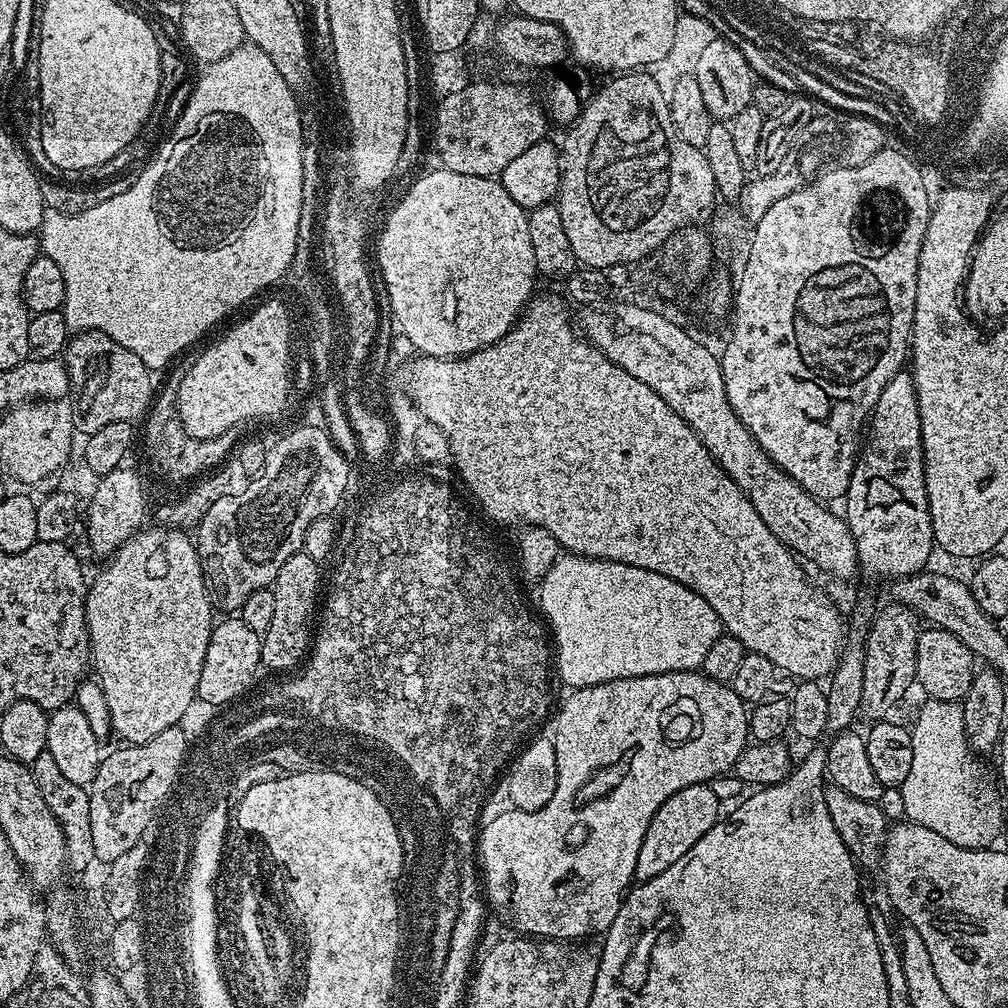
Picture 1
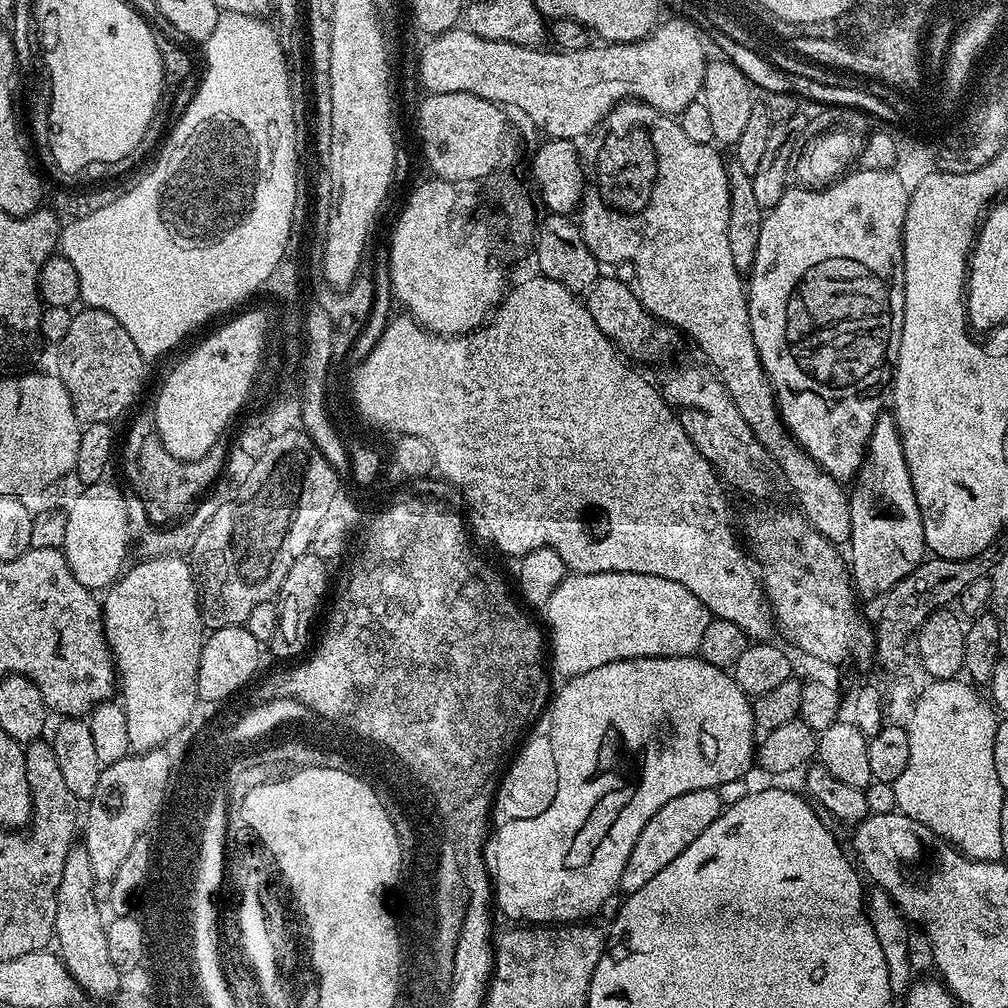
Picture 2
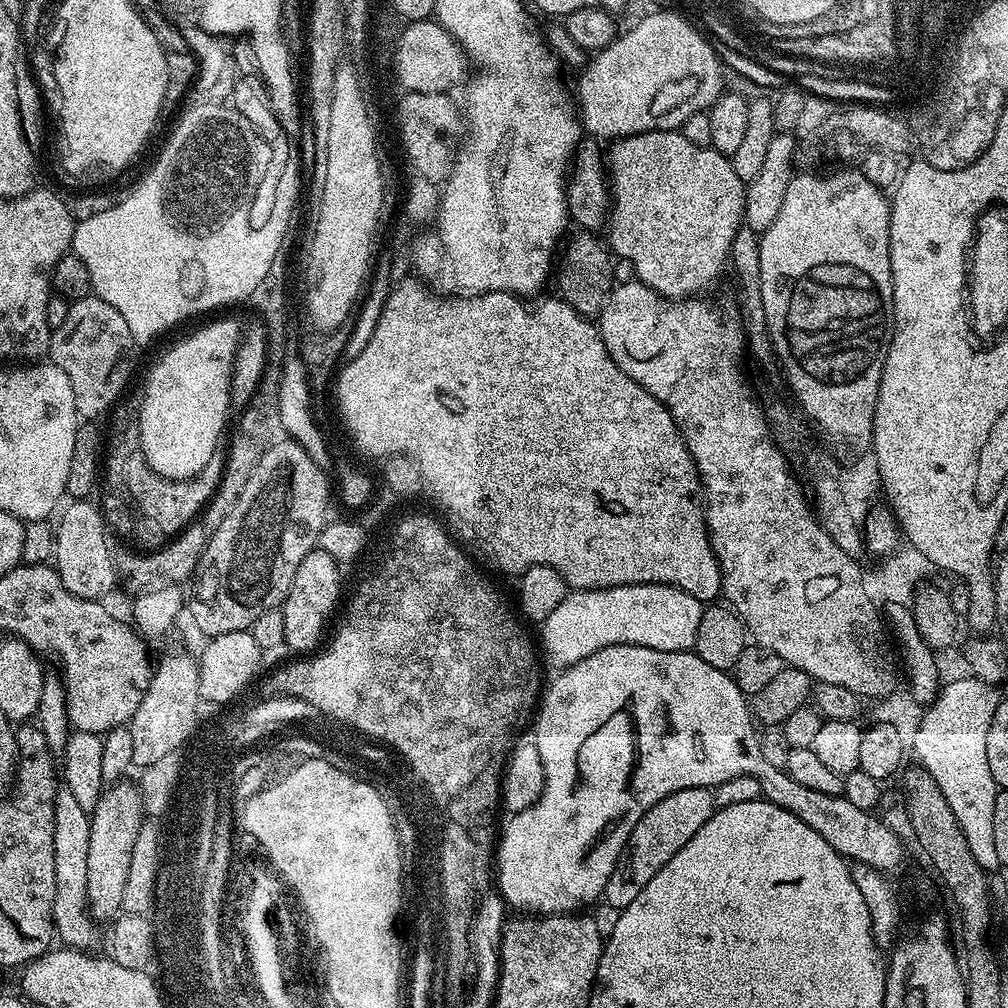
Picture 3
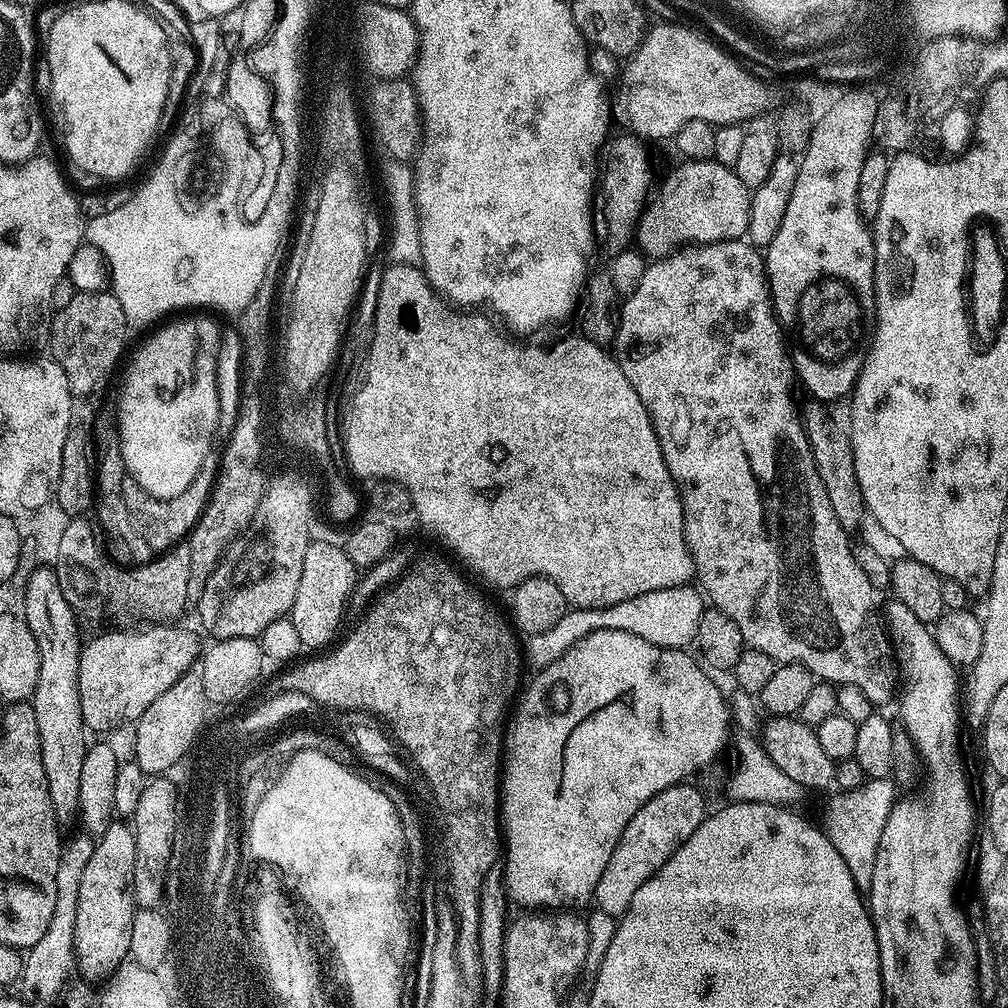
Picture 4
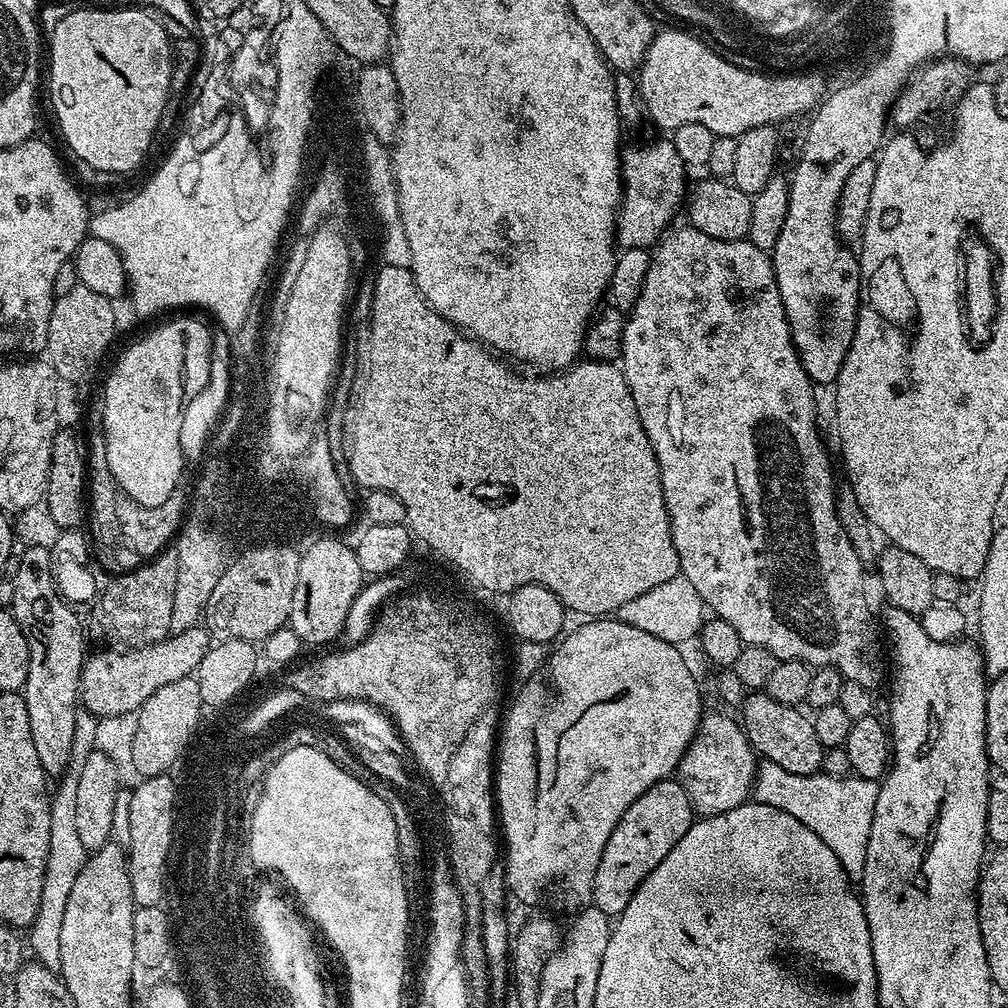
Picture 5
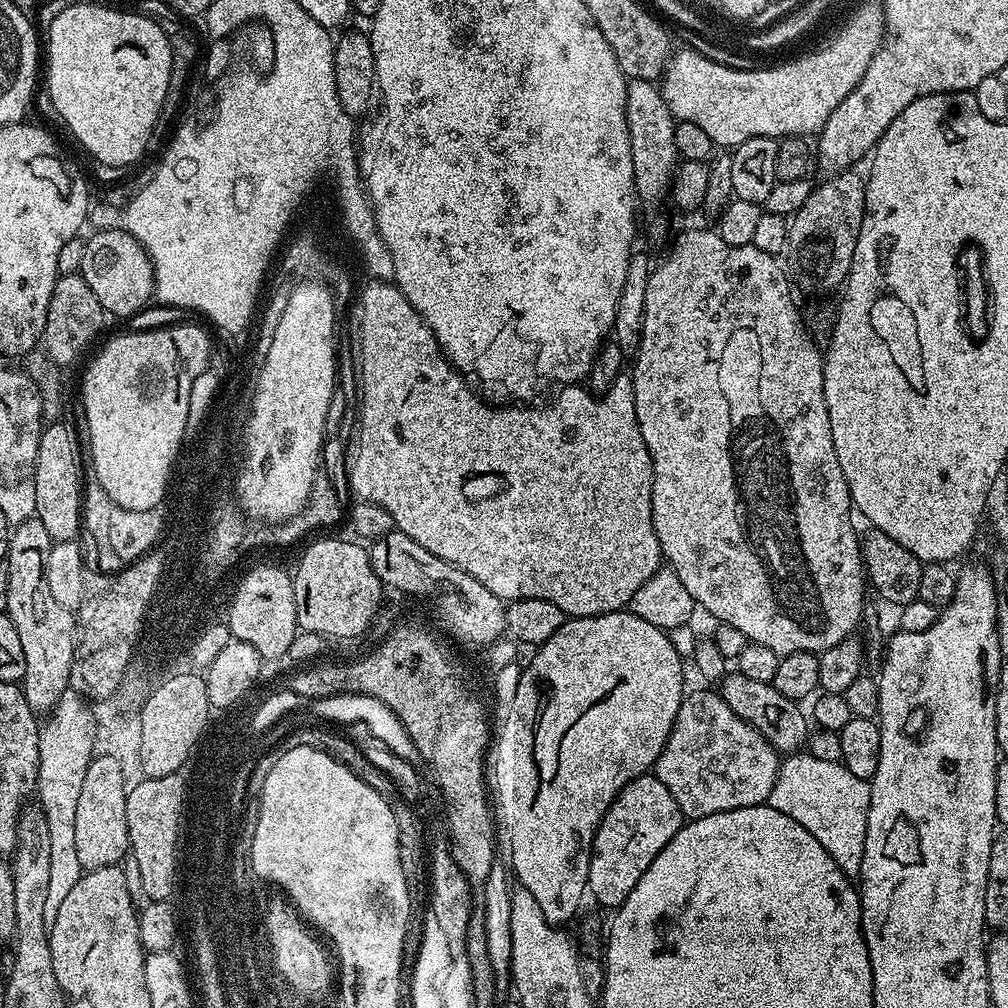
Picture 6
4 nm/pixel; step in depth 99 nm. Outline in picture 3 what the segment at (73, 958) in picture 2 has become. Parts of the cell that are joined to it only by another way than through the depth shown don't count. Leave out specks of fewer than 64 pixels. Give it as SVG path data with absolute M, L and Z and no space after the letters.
M65 786L57 787L54 802L54 910L52 927L61 945L75 948L78 952L91 953L101 947L101 925L92 919L88 906L86 858L90 854L90 826L92 817L74 799Z

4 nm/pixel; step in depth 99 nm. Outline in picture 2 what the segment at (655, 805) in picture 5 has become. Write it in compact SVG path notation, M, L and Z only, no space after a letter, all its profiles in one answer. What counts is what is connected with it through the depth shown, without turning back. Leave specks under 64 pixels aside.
M714 788L694 790L690 794L670 798L670 802L666 802L666 806L662 806L662 810L658 810L658 814L654 814L646 826L642 826L642 834L638 834L634 850L630 850L626 870L622 870L619 891L627 894L642 890L642 886L646 886L646 882L650 882L658 870L670 866L670 862L674 862L674 858L678 858L678 854L682 854L682 850L686 850L686 846L690 846L690 842L694 842L694 838L698 838L698 834L702 834L710 822L718 819L721 811L720 794Z

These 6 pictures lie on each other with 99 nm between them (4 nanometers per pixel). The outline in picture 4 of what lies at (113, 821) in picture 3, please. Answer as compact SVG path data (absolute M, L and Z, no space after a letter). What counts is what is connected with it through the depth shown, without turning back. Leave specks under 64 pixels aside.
M113 822L108 829L99 833L92 845L90 862L86 862L86 870L82 870L82 886L78 886L78 918L74 918L74 938L76 939L76 959L79 967L88 972L109 973L125 963L130 946L130 926L134 901L132 899L132 883L134 882L134 858L136 857L136 835L132 832L131 823Z

